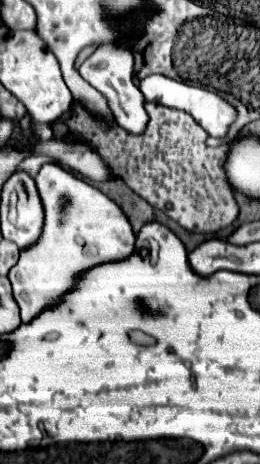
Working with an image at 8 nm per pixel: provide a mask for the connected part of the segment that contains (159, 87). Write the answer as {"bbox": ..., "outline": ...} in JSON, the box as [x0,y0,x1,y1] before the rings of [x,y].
{"bbox":[138,75,236,139],"outline":[[[148,75],[138,81],[138,87],[144,93],[146,101],[162,103],[166,107],[174,107],[174,109],[182,109],[182,111],[190,113],[204,127],[204,131],[210,137],[224,139],[230,131],[230,125],[236,121],[236,107],[232,107],[232,103],[228,103],[226,99],[220,99],[220,95],[212,95],[212,91],[206,91],[202,87],[186,85],[182,81],[168,79],[166,75]]]}

